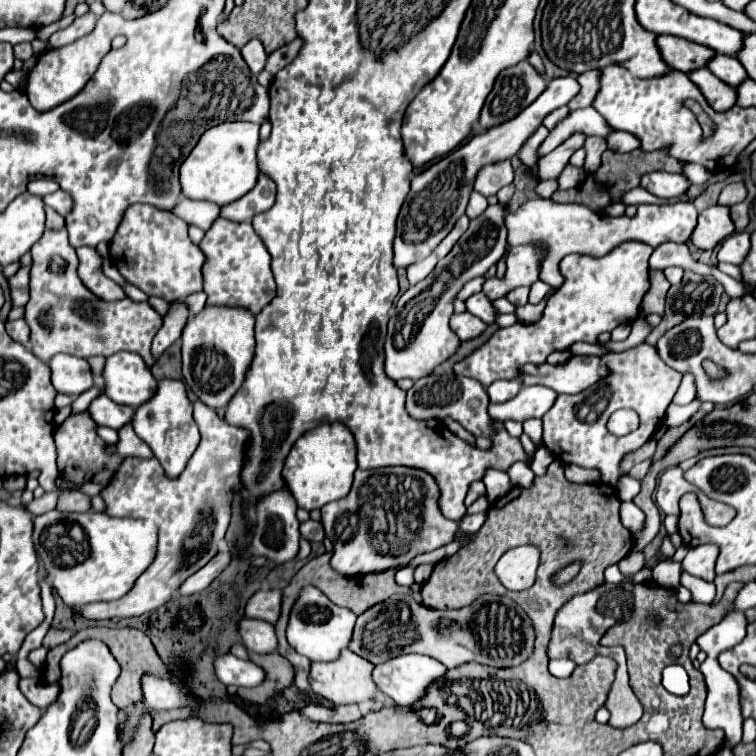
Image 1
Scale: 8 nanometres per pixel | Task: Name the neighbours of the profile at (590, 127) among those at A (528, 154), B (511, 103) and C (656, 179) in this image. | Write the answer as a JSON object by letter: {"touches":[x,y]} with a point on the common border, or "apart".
{"A":{"touches":[540,144]},"B":"apart","C":"apart"}

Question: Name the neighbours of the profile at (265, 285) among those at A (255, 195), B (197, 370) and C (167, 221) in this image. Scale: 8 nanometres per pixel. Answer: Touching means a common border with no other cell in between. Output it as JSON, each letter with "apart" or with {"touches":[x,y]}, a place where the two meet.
{"A":{"touches":[233,220]},"B":{"touches":[231,307]},"C":{"touches":[202,266]}}

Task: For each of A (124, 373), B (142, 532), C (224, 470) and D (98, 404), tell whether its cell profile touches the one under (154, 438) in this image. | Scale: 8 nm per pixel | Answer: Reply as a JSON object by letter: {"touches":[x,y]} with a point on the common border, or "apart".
{"A":{"touches":[150,398]},"B":"apart","C":{"touches":[191,455]},"D":{"touches":[134,415]}}

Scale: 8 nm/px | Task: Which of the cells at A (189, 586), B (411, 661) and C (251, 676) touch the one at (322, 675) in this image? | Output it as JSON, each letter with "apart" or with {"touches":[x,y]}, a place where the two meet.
{"A":"apart","B":{"touches":[374,680]},"C":"apart"}

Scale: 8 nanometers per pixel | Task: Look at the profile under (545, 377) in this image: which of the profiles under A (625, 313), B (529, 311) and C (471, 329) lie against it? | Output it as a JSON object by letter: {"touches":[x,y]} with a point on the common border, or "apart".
{"A":{"touches":[529,363]},"B":"apart","C":"apart"}

